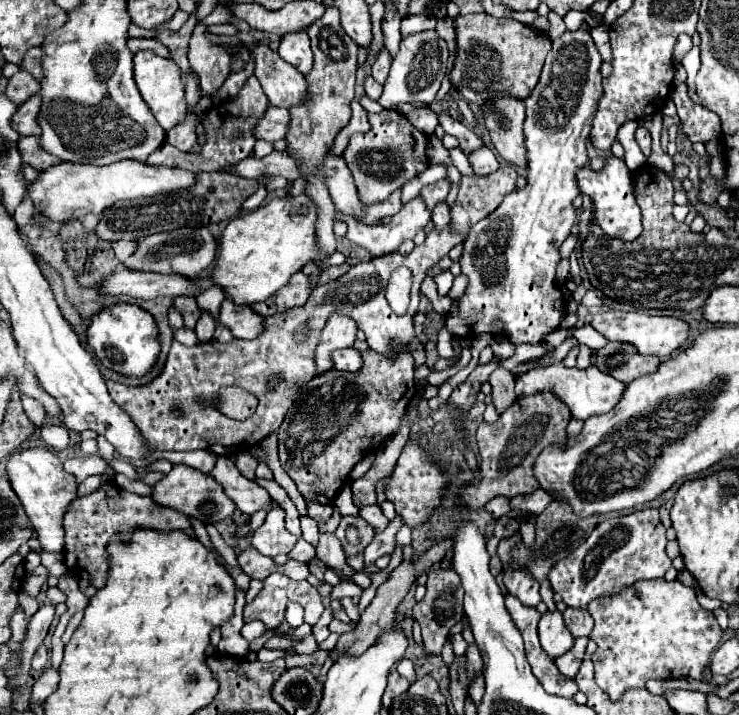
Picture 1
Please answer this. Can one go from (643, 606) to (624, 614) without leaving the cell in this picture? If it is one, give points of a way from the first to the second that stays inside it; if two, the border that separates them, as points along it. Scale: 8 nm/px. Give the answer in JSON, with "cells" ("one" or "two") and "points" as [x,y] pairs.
{"cells":"one","points":[[635,613]]}

